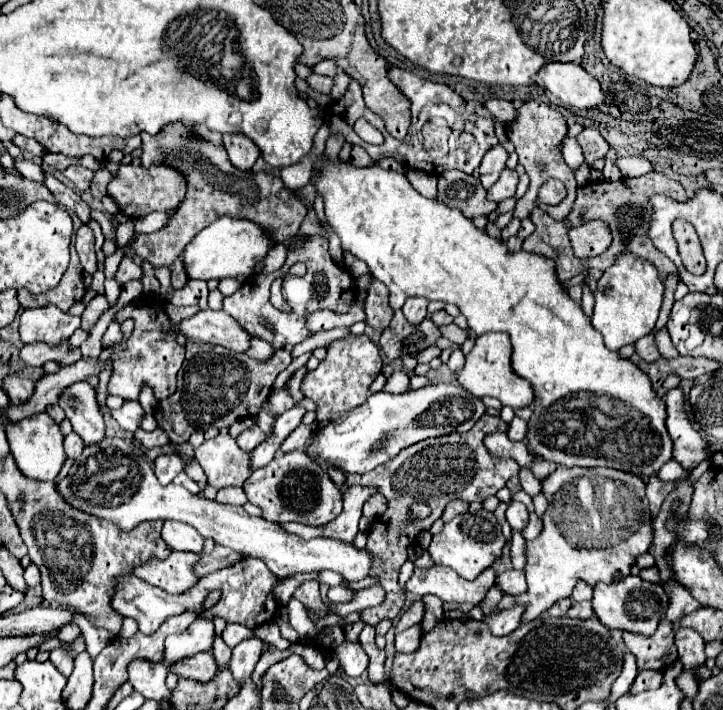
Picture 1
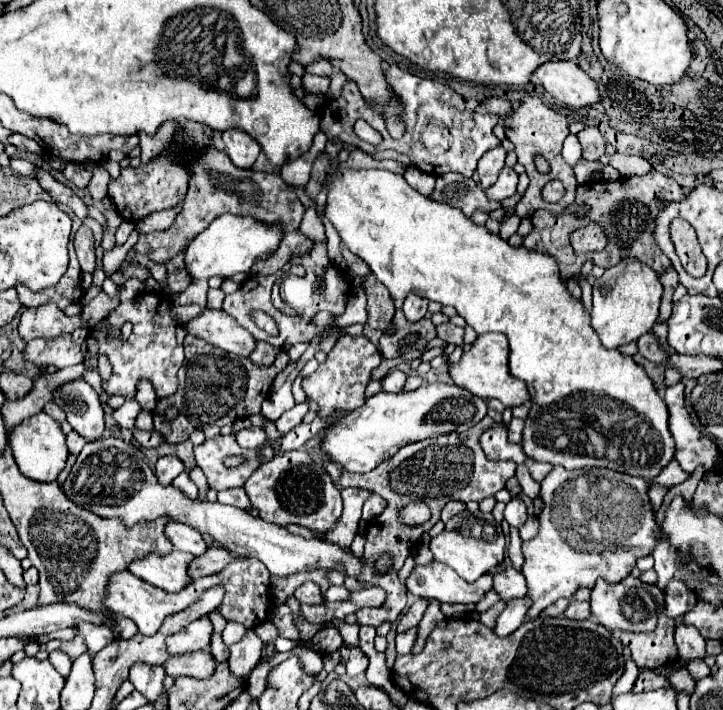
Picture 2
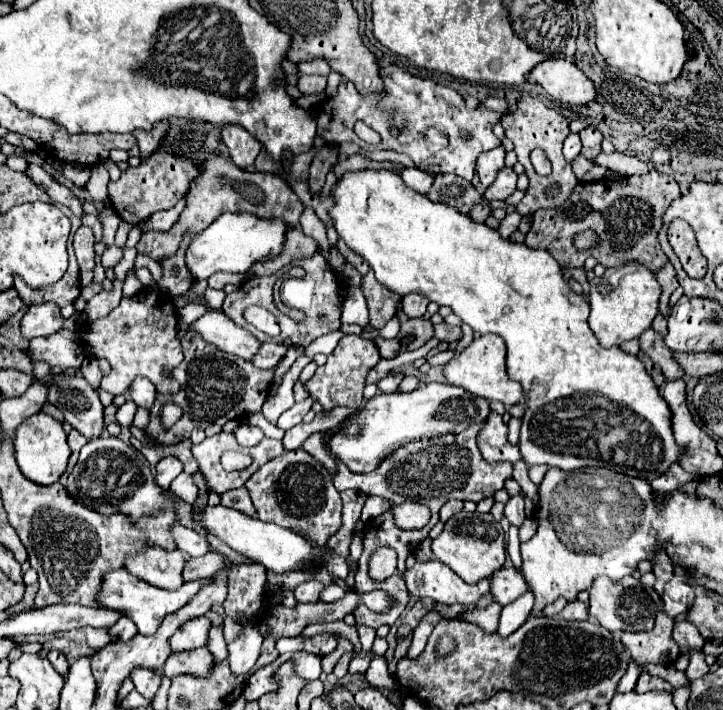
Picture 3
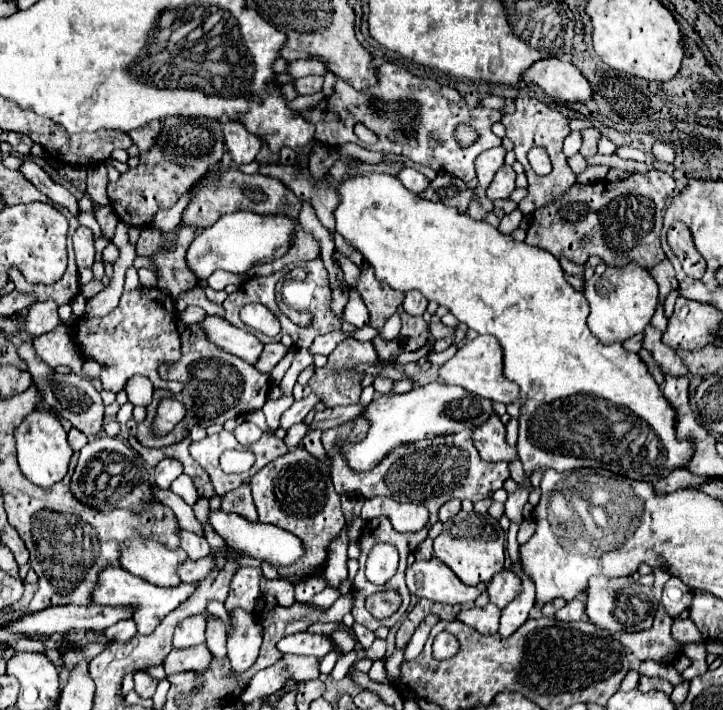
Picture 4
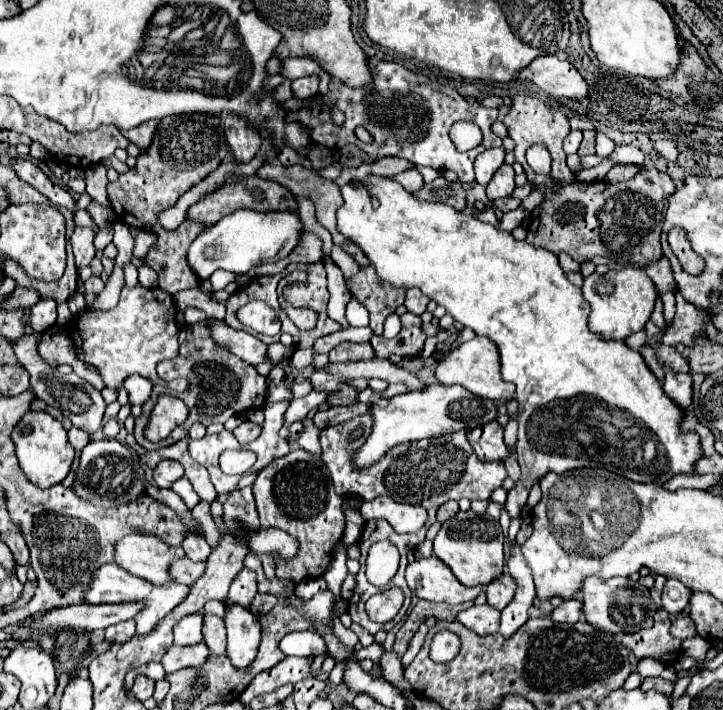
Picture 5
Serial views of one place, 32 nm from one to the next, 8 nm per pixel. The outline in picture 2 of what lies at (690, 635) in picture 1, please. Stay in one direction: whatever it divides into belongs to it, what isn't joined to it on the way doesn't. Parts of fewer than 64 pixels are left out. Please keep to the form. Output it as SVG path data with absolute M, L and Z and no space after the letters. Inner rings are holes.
M678 624L674 632L674 640L678 646L678 656L684 662L684 666L688 666L692 660L702 660L706 656L704 638L700 636L700 632L696 632L696 628Z

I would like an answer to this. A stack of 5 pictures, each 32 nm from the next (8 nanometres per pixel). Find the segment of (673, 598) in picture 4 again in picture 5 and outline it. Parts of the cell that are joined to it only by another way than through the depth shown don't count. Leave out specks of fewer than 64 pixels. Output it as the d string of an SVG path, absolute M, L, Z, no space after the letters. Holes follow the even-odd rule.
M670 578L666 580L662 590L662 608L668 614L680 614L690 604L690 596L692 596L690 588L686 588L680 580Z

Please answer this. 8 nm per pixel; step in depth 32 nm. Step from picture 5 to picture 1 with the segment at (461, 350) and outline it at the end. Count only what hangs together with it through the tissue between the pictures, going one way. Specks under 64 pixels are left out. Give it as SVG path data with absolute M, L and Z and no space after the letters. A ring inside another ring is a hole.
M484 334L476 338L474 348L466 356L464 370L456 374L456 378L468 392L472 392L478 398L492 396L498 398L504 406L512 408L526 408L534 404L532 384L520 378L512 368L512 342L508 334Z

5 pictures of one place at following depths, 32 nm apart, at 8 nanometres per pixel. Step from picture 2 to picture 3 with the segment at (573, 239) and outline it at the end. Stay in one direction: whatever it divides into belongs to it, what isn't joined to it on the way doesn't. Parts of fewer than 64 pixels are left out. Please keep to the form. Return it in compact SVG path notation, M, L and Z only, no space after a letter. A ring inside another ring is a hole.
M586 230L576 235L574 238L574 246L576 250L590 250L590 248L596 248L600 242L598 234L594 230Z

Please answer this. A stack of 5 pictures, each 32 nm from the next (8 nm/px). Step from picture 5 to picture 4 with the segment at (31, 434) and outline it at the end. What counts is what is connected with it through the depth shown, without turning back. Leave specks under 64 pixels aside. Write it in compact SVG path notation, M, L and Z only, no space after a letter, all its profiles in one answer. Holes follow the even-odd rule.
M36 410L24 418L24 422L14 432L16 438L16 454L22 474L34 482L36 486L50 488L52 484L60 482L68 472L68 462L72 456L72 448L66 442L66 430L62 428L60 420L50 412Z

